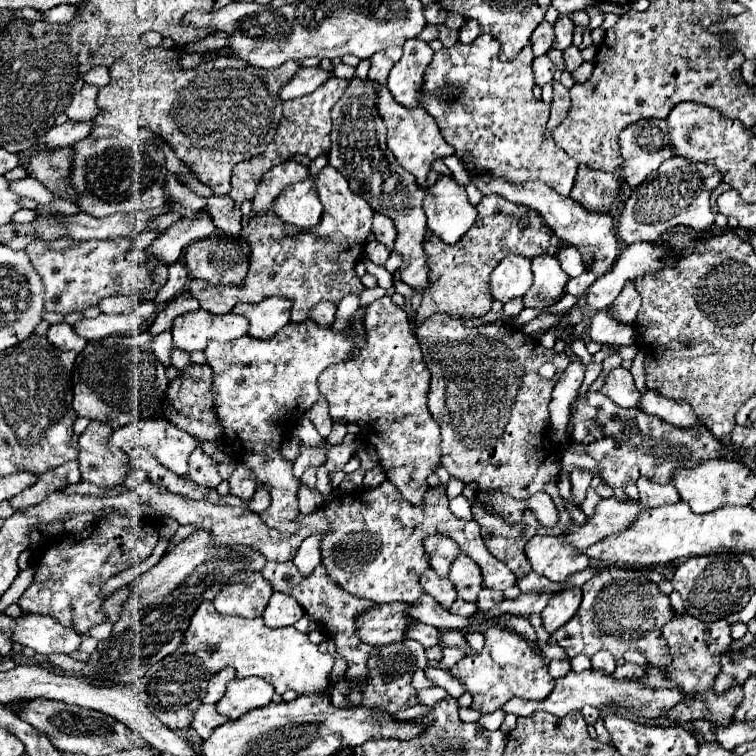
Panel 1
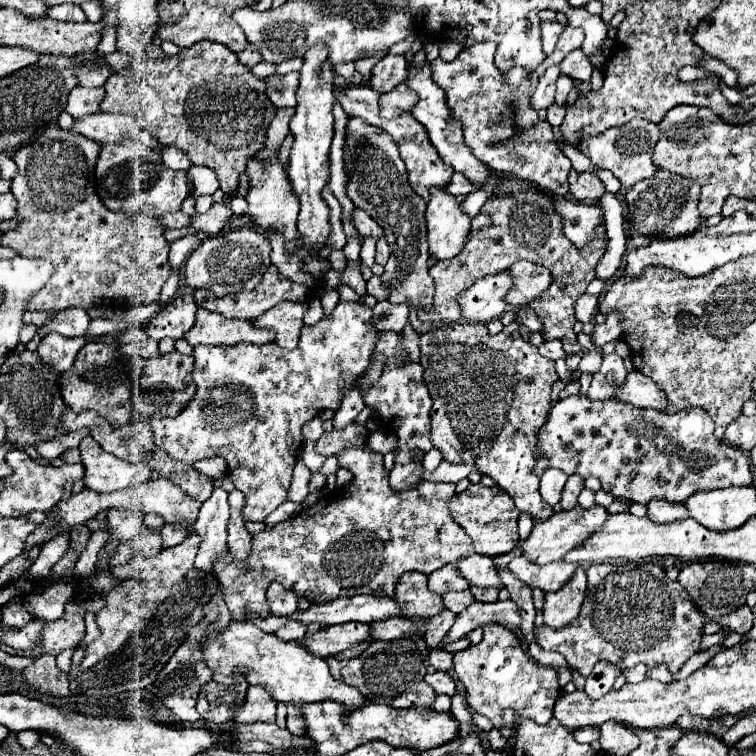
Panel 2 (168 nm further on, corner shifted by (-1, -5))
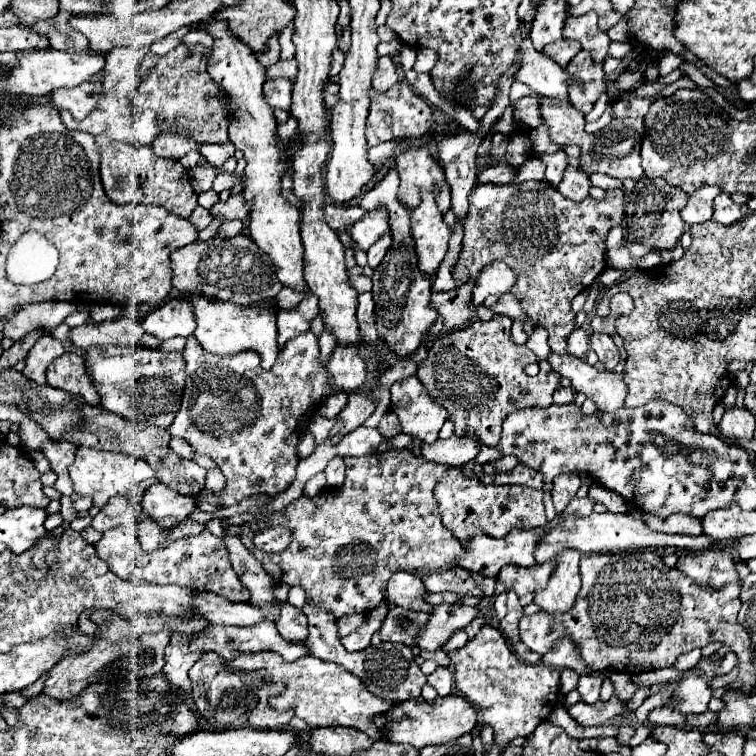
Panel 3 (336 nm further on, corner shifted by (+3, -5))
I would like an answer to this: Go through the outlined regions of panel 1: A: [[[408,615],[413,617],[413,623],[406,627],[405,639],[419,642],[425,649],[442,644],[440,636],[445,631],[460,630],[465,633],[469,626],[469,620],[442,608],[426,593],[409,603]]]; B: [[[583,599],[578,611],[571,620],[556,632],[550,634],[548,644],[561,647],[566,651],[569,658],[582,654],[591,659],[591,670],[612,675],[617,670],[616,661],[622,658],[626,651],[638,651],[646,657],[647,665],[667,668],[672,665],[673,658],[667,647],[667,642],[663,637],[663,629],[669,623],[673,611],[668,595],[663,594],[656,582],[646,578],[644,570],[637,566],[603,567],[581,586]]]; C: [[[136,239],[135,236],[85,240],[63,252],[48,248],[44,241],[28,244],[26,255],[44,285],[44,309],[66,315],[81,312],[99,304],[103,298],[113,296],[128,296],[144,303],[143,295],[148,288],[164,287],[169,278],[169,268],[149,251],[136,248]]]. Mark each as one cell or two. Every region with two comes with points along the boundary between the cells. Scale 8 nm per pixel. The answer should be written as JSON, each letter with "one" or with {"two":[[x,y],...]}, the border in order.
{"A":{"two":[[413,620],[417,619],[433,625],[441,633]]},"B":{"two":[[590,658],[598,651],[605,649],[616,660]]},"C":"one"}

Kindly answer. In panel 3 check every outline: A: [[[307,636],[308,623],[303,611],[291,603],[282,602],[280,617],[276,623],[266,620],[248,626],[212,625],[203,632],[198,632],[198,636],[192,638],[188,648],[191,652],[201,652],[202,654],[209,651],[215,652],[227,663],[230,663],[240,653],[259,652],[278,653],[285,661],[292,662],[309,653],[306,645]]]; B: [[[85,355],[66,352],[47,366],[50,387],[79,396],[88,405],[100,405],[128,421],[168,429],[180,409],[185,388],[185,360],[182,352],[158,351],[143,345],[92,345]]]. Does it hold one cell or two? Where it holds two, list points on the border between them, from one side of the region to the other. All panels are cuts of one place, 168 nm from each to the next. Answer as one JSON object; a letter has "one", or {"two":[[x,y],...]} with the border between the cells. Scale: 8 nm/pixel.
{"A":{"two":[[275,623],[279,634],[284,639],[290,640],[293,643],[305,644]]},"B":{"two":[[84,356],[84,369],[99,396],[100,404]]}}

